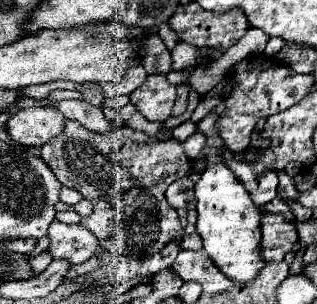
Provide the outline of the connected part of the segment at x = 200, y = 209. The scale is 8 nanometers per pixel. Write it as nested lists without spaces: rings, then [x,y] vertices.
[[[208,113],[202,121],[196,123],[196,131],[206,137],[204,145],[204,161],[206,169],[200,173],[200,179],[194,187],[196,193],[196,213],[198,213],[198,227],[204,241],[204,249],[214,265],[226,273],[230,279],[248,283],[252,281],[258,271],[264,267],[260,261],[260,211],[252,207],[252,199],[244,189],[242,181],[234,177],[234,173],[224,163],[222,153],[222,137],[218,129],[216,113]]]

